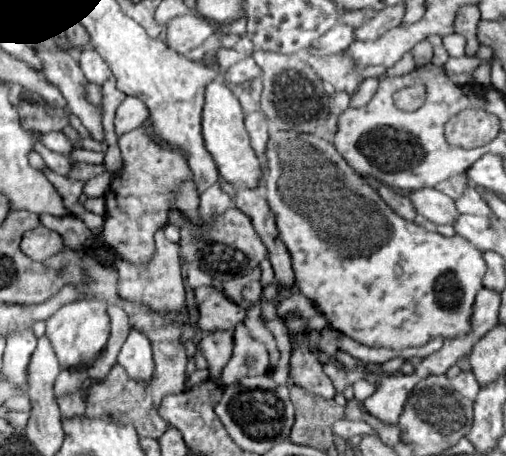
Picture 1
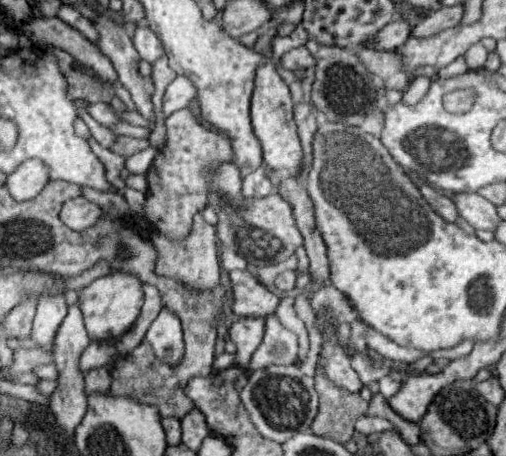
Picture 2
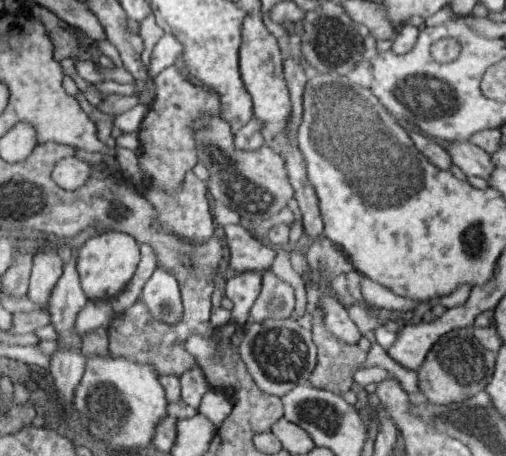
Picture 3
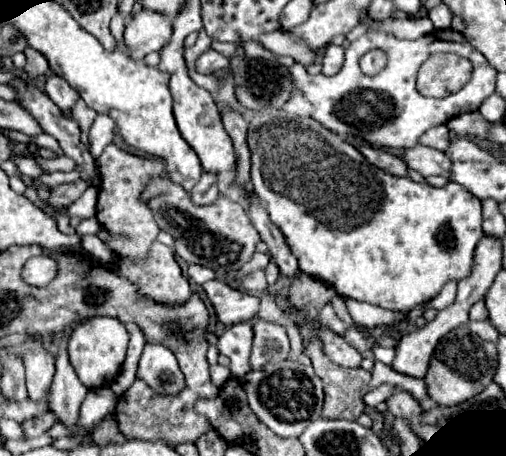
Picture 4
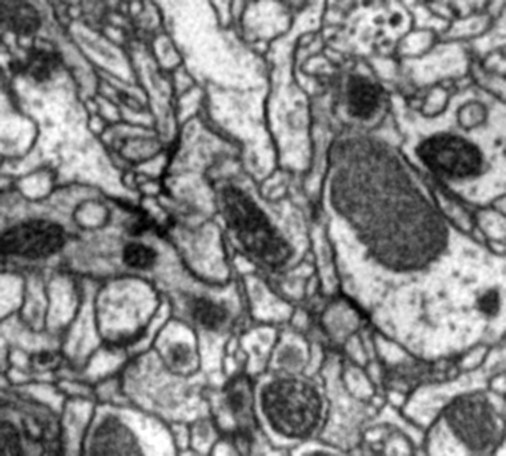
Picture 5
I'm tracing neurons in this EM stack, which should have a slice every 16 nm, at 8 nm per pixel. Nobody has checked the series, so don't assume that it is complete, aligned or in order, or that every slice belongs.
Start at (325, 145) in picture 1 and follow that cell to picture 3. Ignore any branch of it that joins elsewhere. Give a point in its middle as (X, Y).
(404, 223)

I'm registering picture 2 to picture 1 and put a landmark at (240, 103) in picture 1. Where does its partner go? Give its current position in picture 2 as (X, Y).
(290, 91)

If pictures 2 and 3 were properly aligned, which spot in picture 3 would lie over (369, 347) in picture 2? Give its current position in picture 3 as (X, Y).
(365, 297)

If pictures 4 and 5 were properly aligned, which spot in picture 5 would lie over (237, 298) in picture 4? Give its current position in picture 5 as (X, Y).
(272, 300)

